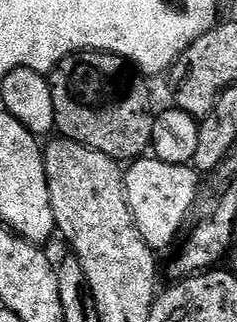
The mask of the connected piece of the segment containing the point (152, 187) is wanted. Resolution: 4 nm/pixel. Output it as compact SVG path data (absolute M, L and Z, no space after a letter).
M144 155L126 166L123 182L129 211L133 211L141 239L145 239L151 249L162 251L176 244L175 236L184 232L183 224L199 197L199 180L199 170L190 164L165 163L154 155Z

